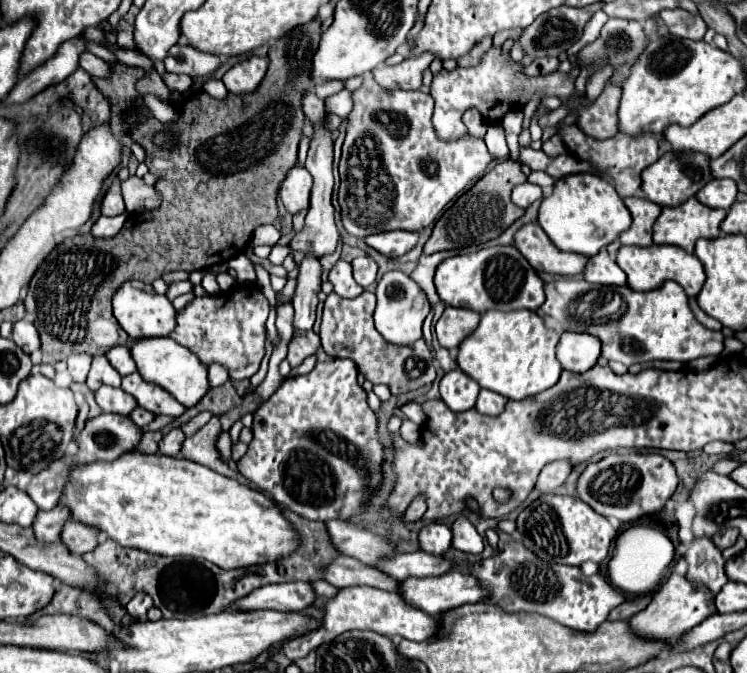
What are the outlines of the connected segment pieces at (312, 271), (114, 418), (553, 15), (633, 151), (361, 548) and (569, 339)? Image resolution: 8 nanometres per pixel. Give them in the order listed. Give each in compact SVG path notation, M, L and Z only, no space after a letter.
M305 256L299 266L299 284L293 298L293 328L299 332L311 330L315 324L315 308L317 308L317 292L321 290L321 264L313 256Z
M101 414L87 420L85 428L77 438L79 462L115 460L119 454L133 450L139 444L141 430L131 422L129 416Z
M603 2L599 4L589 4L583 8L573 8L573 6L559 6L553 8L545 14L541 14L533 24L529 24L527 28L523 28L521 36L515 38L515 42L521 44L521 48L525 50L525 58L535 60L535 58L543 58L543 56L559 56L561 52L569 50L575 42L581 40L583 36L583 28L585 24L591 20L591 16L603 6Z
M561 124L559 126L559 136L561 136L561 140L567 146L567 152L571 156L575 156L577 160L589 162L599 174L611 178L613 186L615 186L615 190L619 192L621 198L633 196L641 188L641 172L647 166L651 166L653 162L659 160L659 138L651 132L643 132L639 136L629 136L629 134L619 132L613 138L597 140L597 138L591 138L591 136L583 134L583 130L575 124L571 124L571 126Z
M327 520L325 522L331 544L343 556L351 556L361 560L363 564L375 562L379 554L393 554L393 544L369 530L359 528L357 524L349 524L345 520Z
M563 332L559 346L557 346L557 358L565 370L583 374L591 370L601 356L601 342L591 334L579 334L579 332Z

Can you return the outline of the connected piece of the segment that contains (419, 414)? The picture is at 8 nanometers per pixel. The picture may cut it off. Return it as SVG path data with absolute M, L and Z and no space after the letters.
M407 402L405 406L401 406L401 412L411 420L411 422L415 422L415 424L423 424L425 422L425 414L423 414L423 410L421 410L421 406L417 404L417 402Z

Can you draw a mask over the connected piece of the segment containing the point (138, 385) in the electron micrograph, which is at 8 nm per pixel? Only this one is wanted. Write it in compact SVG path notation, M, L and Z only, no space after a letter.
M139 372L125 376L121 388L131 394L141 408L153 414L167 414L177 418L185 412L185 406L179 406L179 402L175 402L175 398L167 394L167 390L159 390L159 386L147 386L147 382L139 378Z

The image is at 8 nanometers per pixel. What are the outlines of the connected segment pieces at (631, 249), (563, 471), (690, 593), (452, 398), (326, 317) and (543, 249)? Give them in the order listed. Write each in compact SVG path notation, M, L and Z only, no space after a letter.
M653 244L649 248L637 248L637 246L621 246L617 252L617 264L627 274L627 286L635 292L647 292L657 286L661 286L665 280L673 280L683 286L683 290L689 296L697 296L703 282L705 282L705 270L695 254L687 254L679 246L659 246Z
M551 462L547 464L537 480L537 490L541 494L553 494L559 486L563 486L563 482L567 480L571 472L571 464L569 462Z
M673 572L663 582L663 586L659 586L659 590L653 594L649 606L629 618L629 626L631 626L633 634L643 638L643 640L667 642L667 640L679 638L687 630L691 630L693 626L703 622L703 618L707 618L707 616L711 616L715 612L717 612L715 610L715 602L711 598L709 590L691 586L691 582L687 582L685 576L679 576L677 572Z
M451 370L441 378L439 390L441 400L453 412L465 412L475 406L481 386L473 378L469 378L463 370Z
M363 292L359 298L345 300L337 294L329 294L323 306L321 322L321 346L333 358L351 358L355 360L359 372L373 384L387 384L391 394L417 390L423 384L435 380L433 352L425 340L417 340L413 346L395 346L383 340L383 336L373 326L373 313L376 307L376 296L372 292Z
M537 222L525 224L517 230L515 246L537 272L543 270L561 276L575 276L581 274L587 264L587 258L583 254L559 250Z

